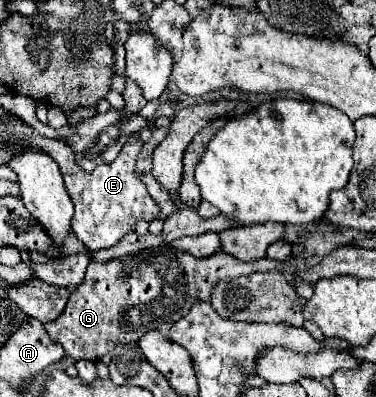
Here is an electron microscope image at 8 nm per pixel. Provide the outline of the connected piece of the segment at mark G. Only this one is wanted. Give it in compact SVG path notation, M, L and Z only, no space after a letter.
M159 245L159 247L145 249L141 253L123 255L123 257L105 261L105 263L93 261L93 263L89 263L81 285L69 295L69 301L67 301L63 313L55 321L45 323L45 331L51 335L53 341L63 345L65 355L69 355L71 359L99 361L103 355L113 355L113 349L121 343L137 343L139 337L143 333L147 333L149 329L161 329L163 333L169 335L169 329L175 325L175 321L179 321L183 315L187 315L187 311L197 301L211 303L211 293L213 293L213 287L217 285L217 281L237 279L241 275L251 275L257 271L279 271L289 281L289 285L295 287L295 281L293 281L295 267L291 265L291 261L271 261L265 257L265 259L247 263L247 261L235 259L233 255L227 255L225 251L217 251L209 257L199 259L199 257L193 257L171 245Z

